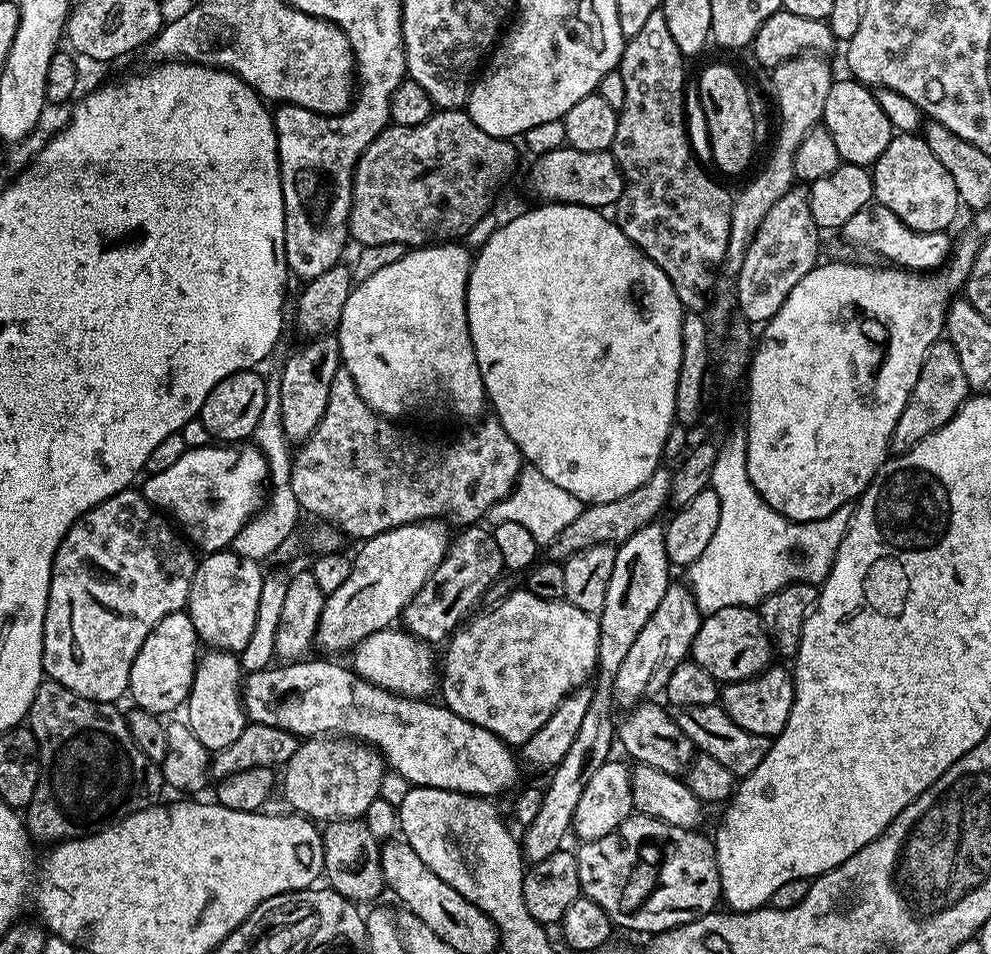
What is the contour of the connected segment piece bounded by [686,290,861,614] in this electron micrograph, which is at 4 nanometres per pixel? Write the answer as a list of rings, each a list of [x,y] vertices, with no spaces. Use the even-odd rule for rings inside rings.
[[[732,290],[729,294],[725,304],[724,312],[720,318],[722,332],[720,328],[720,335],[718,338],[718,349],[716,352],[716,372],[718,375],[718,387],[715,389],[714,412],[717,412],[716,422],[720,426],[720,438],[716,442],[716,446],[712,454],[708,456],[708,482],[706,487],[714,490],[714,494],[718,494],[718,526],[714,526],[714,534],[710,534],[710,542],[706,542],[706,549],[695,560],[694,563],[687,567],[688,577],[686,577],[689,588],[692,591],[692,596],[695,598],[696,605],[699,606],[701,613],[707,614],[710,612],[717,612],[726,606],[742,606],[743,608],[750,608],[758,606],[770,594],[774,594],[778,590],[782,590],[788,584],[806,584],[809,586],[819,585],[828,577],[828,572],[832,568],[832,564],[836,557],[844,548],[844,541],[847,540],[849,531],[855,521],[856,514],[860,510],[861,501],[859,499],[847,500],[842,502],[842,506],[838,506],[830,514],[822,514],[821,516],[805,516],[797,518],[794,516],[784,516],[780,512],[776,512],[773,508],[767,508],[763,502],[760,501],[754,494],[754,490],[750,490],[750,486],[746,482],[746,474],[744,473],[744,459],[746,458],[746,392],[743,389],[743,376],[744,376],[744,351],[748,348],[748,338],[752,335],[754,327],[754,318],[749,309],[745,306],[744,299],[739,290]],[[792,539],[801,540],[804,544],[812,544],[812,556],[784,556],[784,547],[791,542]]]

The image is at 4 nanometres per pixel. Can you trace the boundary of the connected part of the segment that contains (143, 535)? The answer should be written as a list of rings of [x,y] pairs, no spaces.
[[[143,486],[119,488],[114,494],[110,494],[102,502],[98,502],[98,506],[86,510],[66,534],[52,563],[52,581],[44,615],[44,645],[42,646],[45,677],[66,686],[66,690],[74,690],[74,694],[82,694],[82,698],[90,698],[99,704],[119,701],[119,696],[128,692],[130,666],[134,666],[134,658],[138,658],[138,650],[142,650],[142,642],[146,642],[150,630],[154,630],[154,626],[158,626],[158,622],[162,622],[162,618],[166,618],[166,614],[181,611],[187,605],[197,563],[197,547],[184,535],[179,522],[163,508],[161,503],[156,503],[151,496],[148,496]]]

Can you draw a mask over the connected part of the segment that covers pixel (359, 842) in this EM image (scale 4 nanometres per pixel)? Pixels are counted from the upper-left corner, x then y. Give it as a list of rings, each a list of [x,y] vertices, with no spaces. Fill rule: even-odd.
[[[367,819],[334,820],[322,828],[324,837],[324,871],[327,887],[348,900],[376,900],[386,892],[384,871],[380,865],[381,841],[368,829]]]

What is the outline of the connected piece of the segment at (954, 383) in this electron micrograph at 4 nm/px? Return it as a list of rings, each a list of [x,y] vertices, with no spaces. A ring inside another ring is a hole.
[[[946,334],[933,338],[926,346],[914,390],[896,423],[895,439],[904,443],[905,449],[918,446],[924,440],[945,428],[966,408],[974,398],[970,370],[965,364],[959,345]]]

